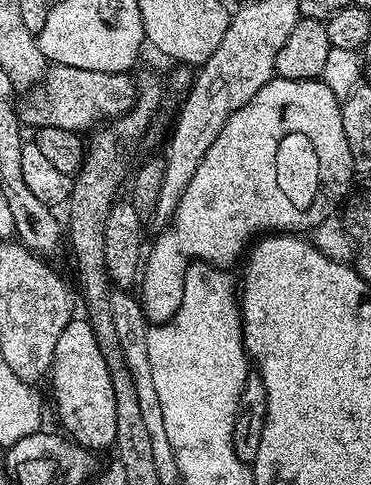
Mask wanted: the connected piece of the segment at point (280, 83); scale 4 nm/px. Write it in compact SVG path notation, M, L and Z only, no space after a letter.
M274 77L262 85L256 96L242 105L230 121L226 121L222 133L214 137L214 145L206 149L198 169L194 169L194 177L190 177L190 185L186 185L175 213L161 230L165 231L153 241L149 251L147 248L142 278L138 283L138 298L149 324L172 319L180 308L184 274L188 272L190 261L228 269L231 263L239 261L240 254L242 259L257 237L265 233L307 232L325 222L345 202L353 186L354 172L350 145L346 145L346 129L342 129L341 106L342 103L320 79L290 81Z

